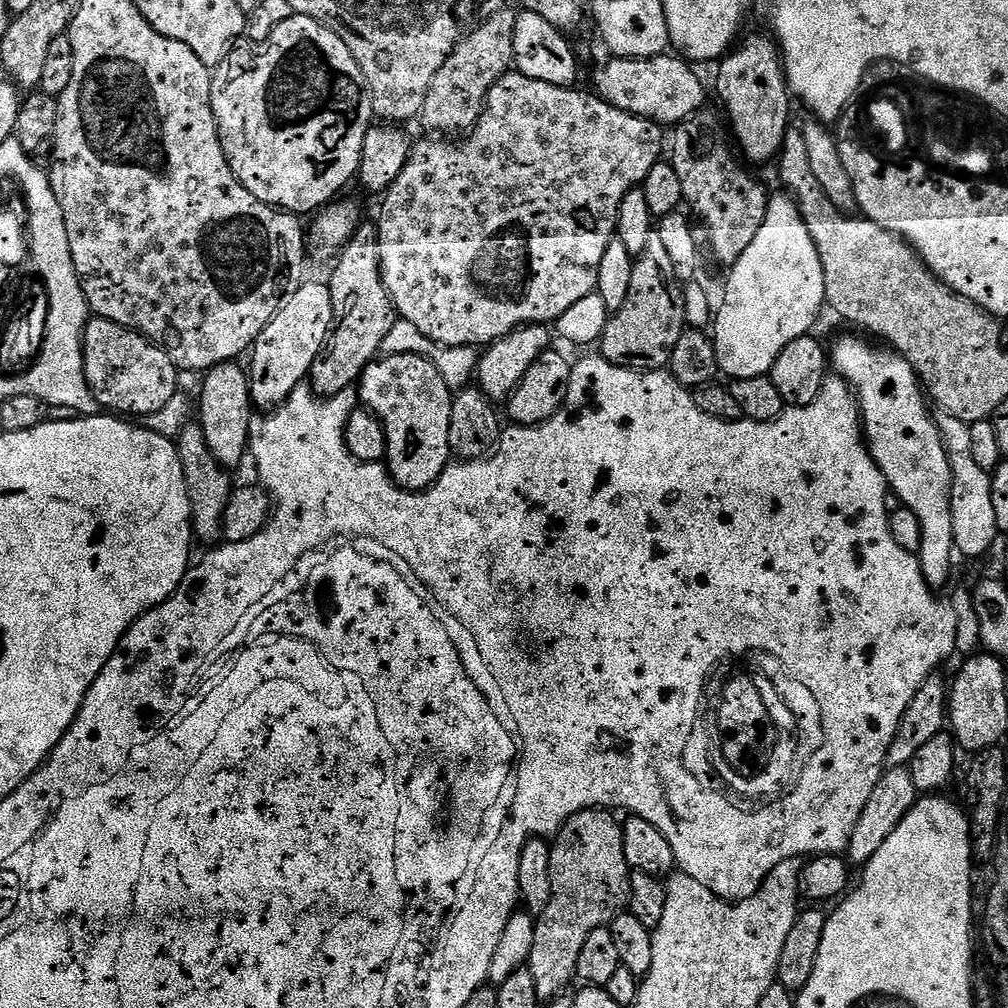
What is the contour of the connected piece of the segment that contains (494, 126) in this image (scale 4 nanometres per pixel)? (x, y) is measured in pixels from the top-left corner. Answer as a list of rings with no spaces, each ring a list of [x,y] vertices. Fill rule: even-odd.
[[[509,70],[505,76],[498,78],[498,82],[494,82],[480,121],[461,139],[465,139],[461,144],[451,144],[448,138],[417,139],[402,172],[383,193],[384,205],[380,208],[378,219],[380,273],[396,307],[397,317],[410,322],[410,326],[418,326],[428,340],[446,346],[487,346],[526,324],[551,325],[576,302],[595,293],[598,262],[602,262],[602,257],[606,255],[606,246],[616,239],[618,206],[622,206],[622,198],[626,198],[628,191],[643,185],[646,174],[661,163],[665,129],[653,120],[618,110],[591,91],[576,91],[575,87],[550,86],[550,82],[538,82],[534,78],[526,78],[521,72]]]

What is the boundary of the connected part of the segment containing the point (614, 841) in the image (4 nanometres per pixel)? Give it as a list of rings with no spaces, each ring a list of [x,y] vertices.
[[[587,808],[574,814],[561,826],[550,844],[550,906],[536,920],[534,950],[526,967],[534,974],[534,990],[542,1002],[551,1002],[569,991],[568,983],[577,979],[578,953],[593,930],[606,928],[612,919],[628,908],[632,872],[626,862],[626,849],[622,846],[622,824],[611,811]]]

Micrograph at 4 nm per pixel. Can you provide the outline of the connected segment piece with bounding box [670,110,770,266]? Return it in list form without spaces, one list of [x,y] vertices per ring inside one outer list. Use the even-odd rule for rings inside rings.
[[[701,111],[687,121],[688,144],[678,145],[672,156],[670,152],[670,162],[678,170],[678,178],[682,178],[687,207],[692,207],[696,211],[695,219],[704,223],[704,232],[717,258],[725,266],[731,266],[746,254],[750,242],[754,242],[754,234],[762,230],[770,192],[747,172],[749,169],[734,151],[725,121],[708,111]]]

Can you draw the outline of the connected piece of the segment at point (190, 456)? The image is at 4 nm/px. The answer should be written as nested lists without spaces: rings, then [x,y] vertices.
[[[199,423],[187,424],[182,434],[175,441],[175,446],[180,451],[182,468],[186,474],[186,486],[192,503],[192,531],[195,539],[216,540],[221,539],[224,531],[224,515],[234,491],[234,483],[230,477],[229,469],[223,468],[210,452],[206,444],[206,434],[200,429]]]

